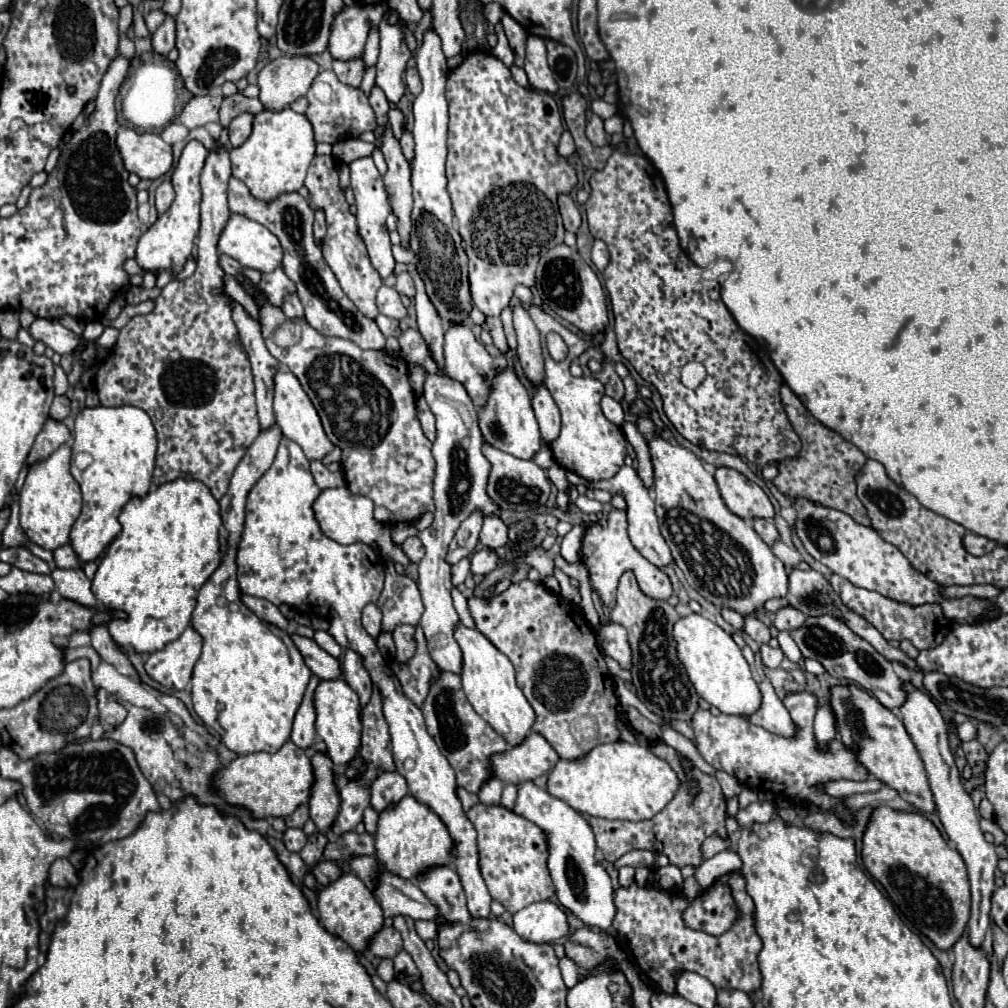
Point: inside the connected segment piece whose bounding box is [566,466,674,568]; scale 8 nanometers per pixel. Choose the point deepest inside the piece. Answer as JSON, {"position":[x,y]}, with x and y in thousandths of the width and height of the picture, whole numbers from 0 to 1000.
{"position":[638,524]}

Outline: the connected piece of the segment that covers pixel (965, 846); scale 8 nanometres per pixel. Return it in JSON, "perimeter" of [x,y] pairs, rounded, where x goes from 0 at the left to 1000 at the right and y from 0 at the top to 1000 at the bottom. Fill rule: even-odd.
{"perimeter":[[[895,677],[895,683],[899,687],[899,694],[889,706],[895,712],[901,728],[905,730],[905,734],[913,746],[913,752],[919,760],[923,784],[927,788],[927,798],[931,802],[933,815],[935,815],[940,831],[944,835],[948,835],[948,843],[954,847],[954,851],[958,855],[962,881],[964,881],[964,907],[962,907],[962,915],[960,915],[960,929],[962,929],[964,938],[972,938],[976,935],[976,927],[978,927],[978,921],[982,915],[982,889],[988,883],[986,863],[990,857],[990,847],[988,847],[986,839],[976,833],[976,825],[972,823],[968,802],[966,802],[962,790],[954,782],[952,766],[948,762],[948,756],[946,756],[946,750],[944,750],[942,738],[940,738],[938,716],[931,704],[929,696],[917,685],[909,683],[905,677]]]}

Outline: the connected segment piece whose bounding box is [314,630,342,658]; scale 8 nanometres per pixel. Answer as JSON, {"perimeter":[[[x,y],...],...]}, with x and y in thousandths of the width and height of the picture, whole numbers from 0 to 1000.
{"perimeter":[[[313,625],[312,637],[313,637],[319,645],[323,645],[327,651],[331,651],[331,653],[337,653],[337,651],[339,651],[337,639],[333,639],[333,635],[331,635],[323,625]]]}

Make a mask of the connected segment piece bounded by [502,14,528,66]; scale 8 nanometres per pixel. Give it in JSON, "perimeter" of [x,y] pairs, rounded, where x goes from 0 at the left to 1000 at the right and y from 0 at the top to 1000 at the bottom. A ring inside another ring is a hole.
{"perimeter":[[[504,14],[498,16],[498,26],[500,26],[500,32],[502,32],[502,36],[504,36],[504,42],[506,42],[508,50],[510,50],[510,54],[512,54],[512,65],[518,65],[518,63],[520,63],[520,46],[522,46],[524,34],[522,34],[522,30],[520,30],[516,24],[512,24],[512,20],[508,20],[508,16],[504,16]]]}

